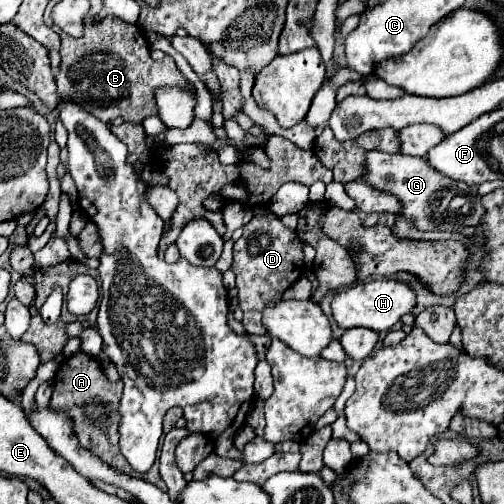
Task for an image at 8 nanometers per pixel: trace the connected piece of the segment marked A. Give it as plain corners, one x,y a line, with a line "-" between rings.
77,354
65,359
59,366
59,372
55,376
53,396
51,396
51,408
53,410
67,410
71,414
71,420
73,420
73,426
75,426
75,434
77,434
81,446
85,450
93,450
93,454
97,458
101,458
103,464
107,464
113,470
123,472
127,476
135,476
135,478
141,478
145,482
151,482
151,484
155,484
157,488
161,488
165,492
167,486
163,486
163,480
159,478
161,447
165,435
175,426
175,422
183,416
183,412
179,408
171,408
165,414
163,435
160,439
156,461
149,472
139,474
139,472
131,470
129,462
119,452
119,396
121,396
121,388
123,388
123,382
109,382
107,380
107,376
103,374
103,368
101,368
101,364
96,358
85,354

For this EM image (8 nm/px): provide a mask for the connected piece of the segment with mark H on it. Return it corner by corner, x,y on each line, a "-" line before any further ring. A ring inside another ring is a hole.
371,280
357,282
351,288
335,294
331,302
333,318
339,328
369,328
373,332
387,332
393,328
393,324
399,322
403,314
409,314
415,306
415,292
405,284
397,280

